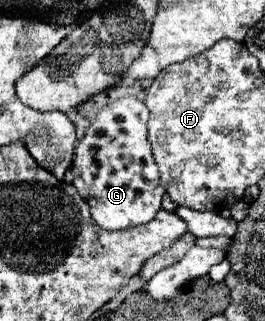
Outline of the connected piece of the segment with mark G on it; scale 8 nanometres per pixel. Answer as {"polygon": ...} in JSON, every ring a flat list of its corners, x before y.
{"polygon":[[133,96,113,100,105,104,91,120,83,140,75,148,75,158,71,166,73,186,77,188,79,196,83,196,83,200,89,204,93,220,105,230,121,230,137,224,147,224,161,210,161,198,165,194,165,188,159,184,159,170,153,160,151,144,147,140,147,118,149,110,143,100]]}

